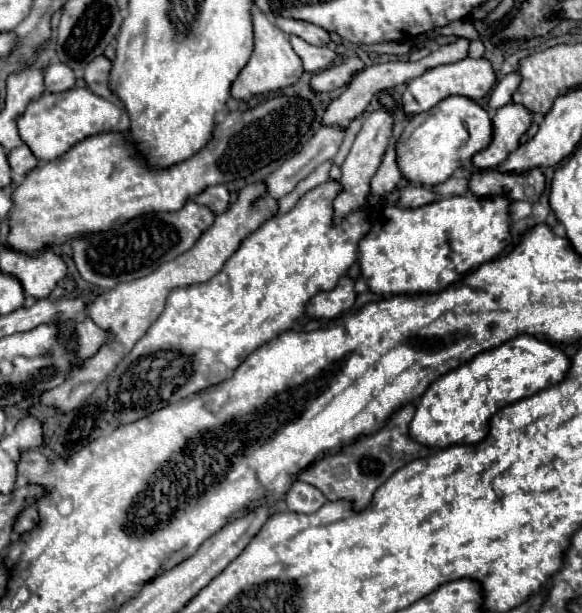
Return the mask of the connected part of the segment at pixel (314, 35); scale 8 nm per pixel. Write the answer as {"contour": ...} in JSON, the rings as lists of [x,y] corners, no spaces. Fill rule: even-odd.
{"contour":[[[277,16],[275,18],[275,24],[285,34],[295,34],[295,36],[303,38],[309,44],[315,44],[315,46],[327,46],[329,44],[329,32],[325,32],[323,28],[319,28],[315,24],[293,20],[293,18],[283,18],[283,16]]]}

